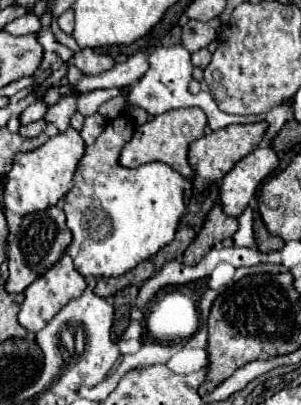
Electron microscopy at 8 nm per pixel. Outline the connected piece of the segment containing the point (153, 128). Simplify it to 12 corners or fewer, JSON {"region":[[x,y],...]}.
{"region":[[201,108],[169,110],[135,128],[121,166],[165,162],[193,178],[189,144],[205,134]]}

